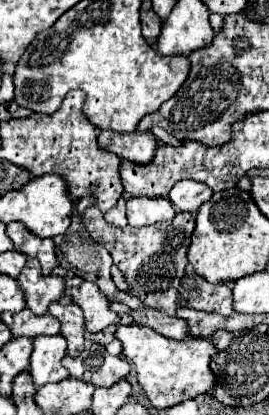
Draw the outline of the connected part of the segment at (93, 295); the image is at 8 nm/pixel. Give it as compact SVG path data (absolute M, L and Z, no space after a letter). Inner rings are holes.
M83 281L73 291L73 303L83 309L87 333L97 333L109 325L119 323L119 315L109 309L109 299L91 281Z

